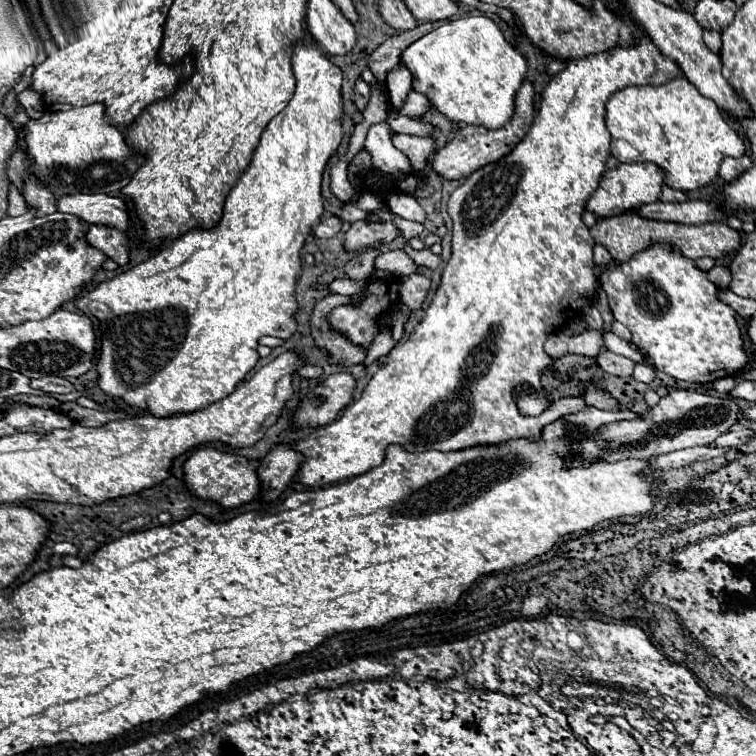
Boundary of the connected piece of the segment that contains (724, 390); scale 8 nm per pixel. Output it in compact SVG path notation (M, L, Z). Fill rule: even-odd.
M723 377L723 379L717 379L713 383L713 389L721 395L729 395L729 391L737 385L737 377Z

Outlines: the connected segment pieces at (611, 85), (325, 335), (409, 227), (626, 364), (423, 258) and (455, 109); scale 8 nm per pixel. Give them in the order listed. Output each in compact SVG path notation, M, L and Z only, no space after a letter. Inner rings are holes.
M647 35L641 37L641 43L639 45L629 45L629 47L613 47L605 53L597 53L597 55L589 55L589 57L583 57L583 59L577 59L577 61L569 61L567 67L557 73L551 83L545 87L543 91L543 101L541 101L541 109L537 111L537 117L529 129L529 133L525 135L525 139L509 153L505 155L503 159L495 161L495 163L489 163L481 169L477 169L475 173L471 173L461 187L457 187L451 197L449 197L449 203L447 203L447 213L449 217L453 219L453 241L451 241L451 259L445 263L443 267L443 273L441 273L441 283L437 285L435 293L433 293L433 299L429 301L429 307L425 309L421 321L415 325L415 329L411 331L409 339L401 345L395 345L391 349L391 353L387 355L387 361L381 365L381 369L369 379L365 391L363 391L363 397L353 401L343 413L339 419L335 419L333 423L329 425L323 425L323 427L317 427L305 441L297 441L295 443L295 449L301 451L305 455L305 461L299 469L299 479L301 483L309 485L309 487L323 487L327 483L335 483L335 481L343 481L343 479L349 479L349 477L355 477L355 475L361 475L377 465L383 463L385 459L385 449L389 443L399 443L403 447L407 447L409 451L427 451L427 449L437 449L437 451L457 451L457 449L465 449L465 447L473 447L473 445L481 445L481 443L501 443L501 441L507 441L507 439L517 439L517 437L535 437L539 435L541 427L563 417L563 415L569 415L569 413L577 413L585 407L589 407L581 397L569 397L569 399L561 399L557 401L555 405L551 405L551 409L547 409L545 413L541 413L539 417L523 417L515 405L515 399L513 399L513 389L515 385L519 383L533 383L533 385L539 385L539 373L549 367L551 363L551 357L545 353L543 345L545 345L545 339L551 335L551 333L557 333L563 323L569 319L569 317L575 317L575 309L579 307L579 311L589 305L593 301L593 295L595 295L595 273L593 273L593 247L595 247L595 241L593 237L589 235L589 227L581 221L581 215L585 211L585 205L591 197L591 193L599 187L599 181L605 173L605 161L607 157L611 155L609 153L609 143L611 143L611 135L605 127L605 105L609 101L609 97L615 93L615 91L621 91L623 87L629 87L629 85L663 85L675 77L683 77L681 69L677 63L673 63L671 59L663 57L659 53L659 49L651 43L651 39Z
M329 295L317 303L317 307L313 309L313 317L311 317L311 331L313 331L317 345L331 353L333 363L341 363L341 365L363 363L365 355L367 355L365 347L351 343L343 333L335 331L329 323L329 313L335 307L351 305L351 303L355 303L355 299L351 299L347 295Z
M393 214L393 224L401 229L405 239L417 236L417 234L424 230L424 226L421 223L403 219L396 214Z
M603 349L599 355L597 355L597 363L603 371L611 373L611 375L617 375L617 377L631 377L633 375L633 367L635 363L627 357L621 357L621 355L615 355L607 349Z
M408 240L406 241L406 246L404 248L405 252L417 263L418 265L426 266L432 270L437 269L443 261L441 258L433 254L430 249L415 250L408 245Z
M485 17L453 19L409 45L401 61L413 73L413 89L423 93L433 107L455 123L499 129L507 125L515 109L515 93L527 71L525 57L505 39L501 27Z

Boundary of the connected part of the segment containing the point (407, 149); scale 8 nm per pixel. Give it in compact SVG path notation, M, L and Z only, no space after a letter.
M395 135L393 145L403 151L417 173L425 173L429 157L435 153L435 139L431 137L411 137L411 135Z

